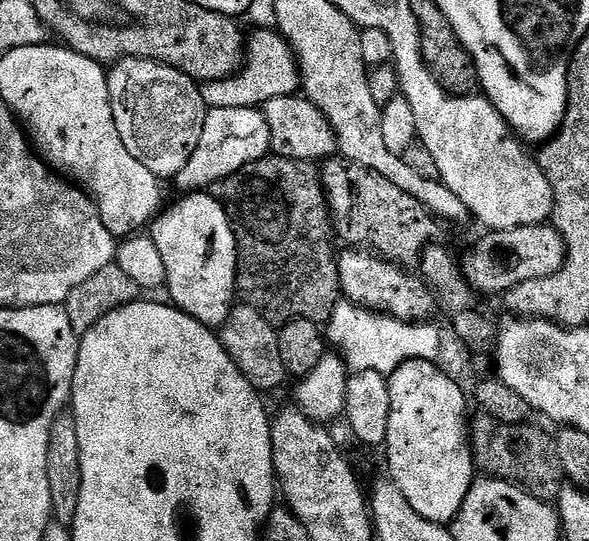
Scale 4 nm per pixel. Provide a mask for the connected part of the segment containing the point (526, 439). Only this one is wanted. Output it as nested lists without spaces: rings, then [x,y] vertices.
[[[482,414],[476,417],[469,424],[471,458],[475,461],[476,469],[484,477],[504,480],[533,498],[544,502],[554,501],[561,488],[561,469],[548,437],[546,440],[537,429],[527,424],[506,424]]]

